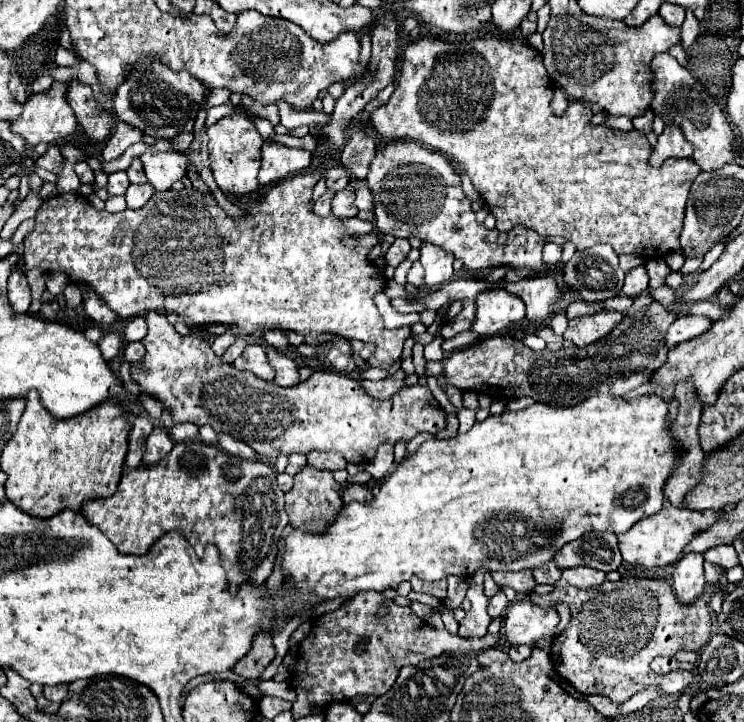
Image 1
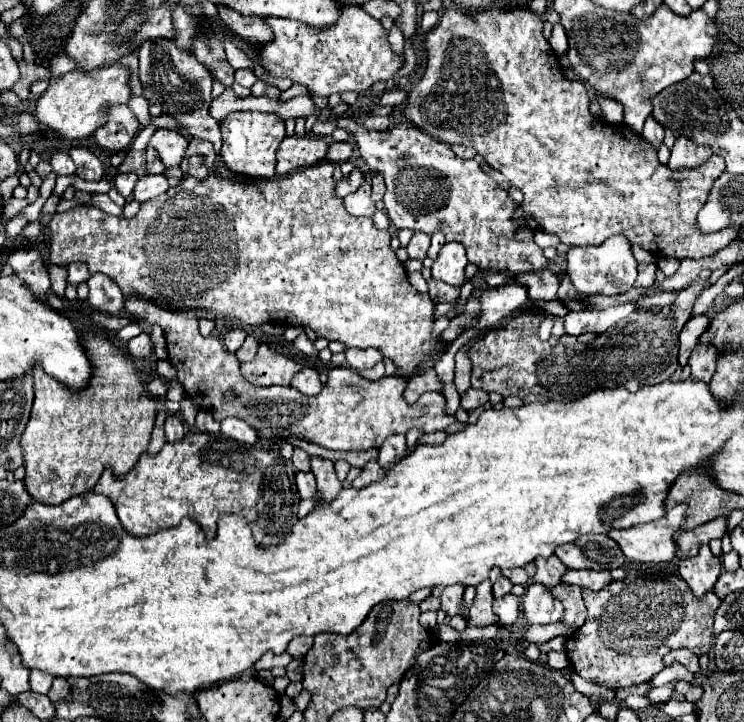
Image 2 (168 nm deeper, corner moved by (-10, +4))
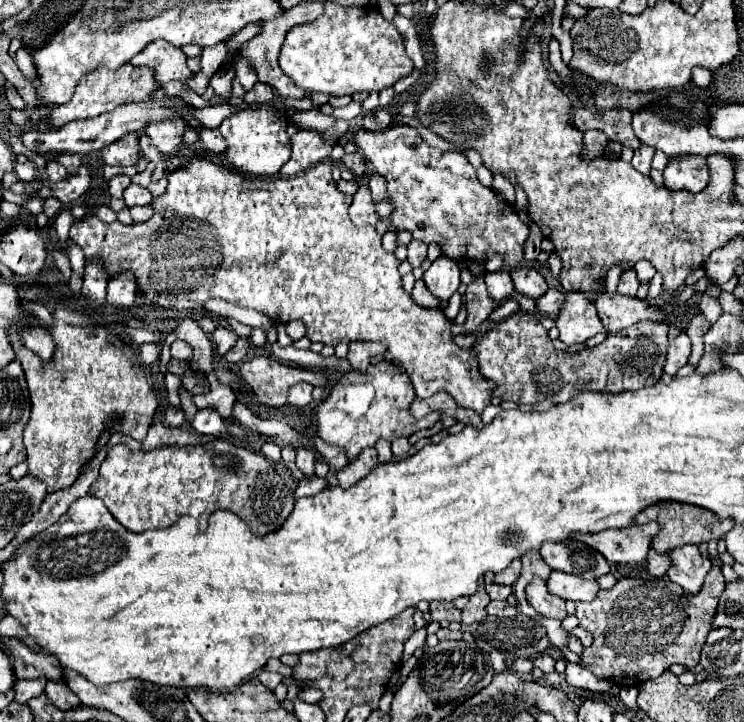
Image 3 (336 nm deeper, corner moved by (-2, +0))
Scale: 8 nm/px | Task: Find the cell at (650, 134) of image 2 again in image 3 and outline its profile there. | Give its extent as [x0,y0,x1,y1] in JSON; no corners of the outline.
[632,143,656,175]

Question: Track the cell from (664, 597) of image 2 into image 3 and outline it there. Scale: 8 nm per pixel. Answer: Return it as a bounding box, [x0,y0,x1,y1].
[576,563,724,687]

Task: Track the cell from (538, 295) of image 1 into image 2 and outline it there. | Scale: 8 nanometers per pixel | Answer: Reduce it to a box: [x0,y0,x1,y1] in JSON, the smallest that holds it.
[516,269,560,301]

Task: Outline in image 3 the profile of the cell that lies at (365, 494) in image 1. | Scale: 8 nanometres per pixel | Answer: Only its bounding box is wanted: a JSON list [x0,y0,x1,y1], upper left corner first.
[336,449,378,489]

